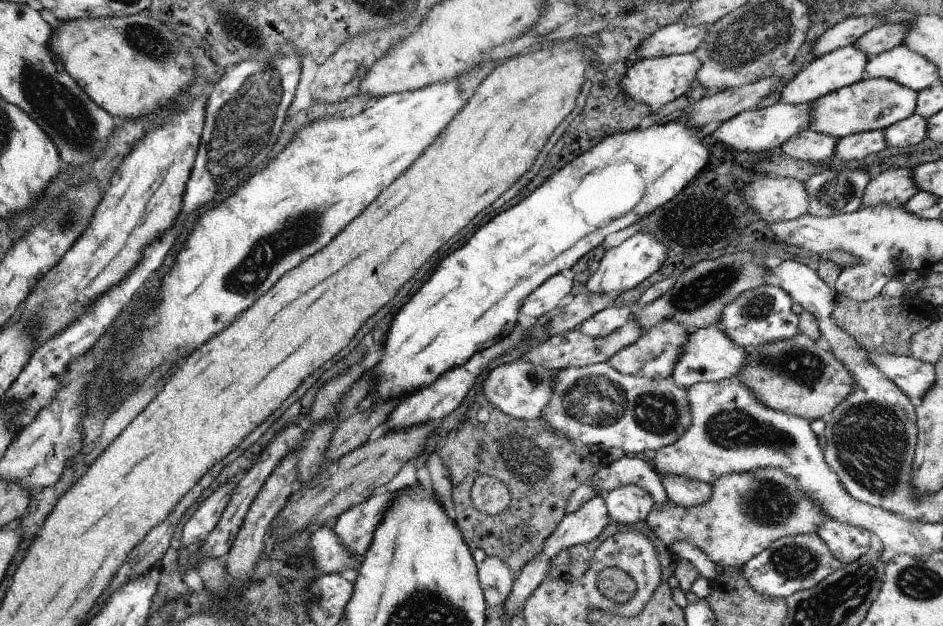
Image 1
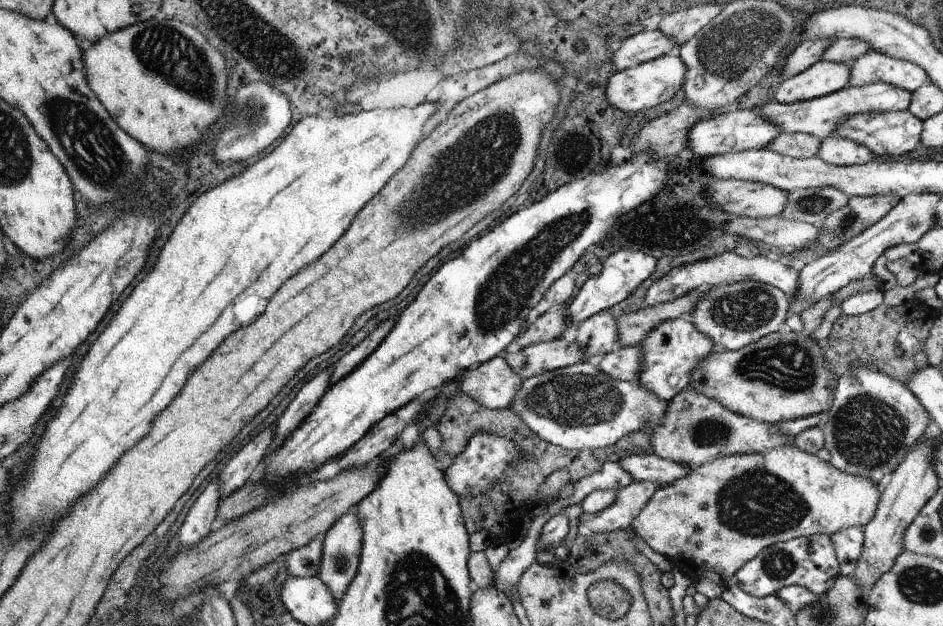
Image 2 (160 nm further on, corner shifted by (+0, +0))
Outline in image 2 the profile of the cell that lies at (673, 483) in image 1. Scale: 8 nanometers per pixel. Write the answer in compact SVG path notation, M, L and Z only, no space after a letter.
M634 451L618 462L624 466L625 471L634 481L654 481L659 486L670 484L691 471L671 460L660 458L654 453L648 454L645 451Z

